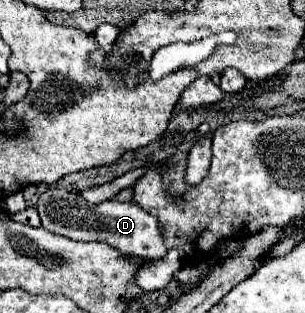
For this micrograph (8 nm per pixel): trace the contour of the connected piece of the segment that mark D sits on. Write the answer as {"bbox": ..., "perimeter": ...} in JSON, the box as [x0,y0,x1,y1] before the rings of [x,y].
{"bbox":[37,188,167,260],"perimeter":[[[51,188],[39,196],[37,212],[45,230],[59,236],[67,236],[71,240],[101,240],[109,246],[117,246],[117,250],[123,250],[125,254],[135,254],[147,260],[159,260],[167,254],[165,238],[157,216],[145,212],[137,204],[123,204],[117,200],[91,204],[77,192]]]}

